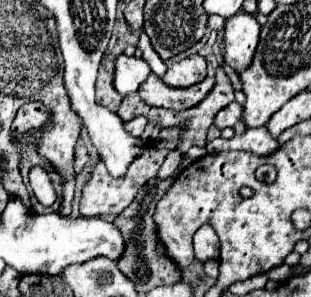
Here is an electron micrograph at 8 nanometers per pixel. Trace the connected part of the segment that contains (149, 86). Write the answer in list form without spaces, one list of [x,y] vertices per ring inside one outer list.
[[[155,73],[149,75],[149,79],[139,87],[139,97],[155,107],[165,107],[165,109],[187,109],[197,105],[213,87],[215,79],[213,77],[205,77],[203,81],[199,81],[193,87],[169,87],[167,83],[161,81],[161,77],[157,77]]]

